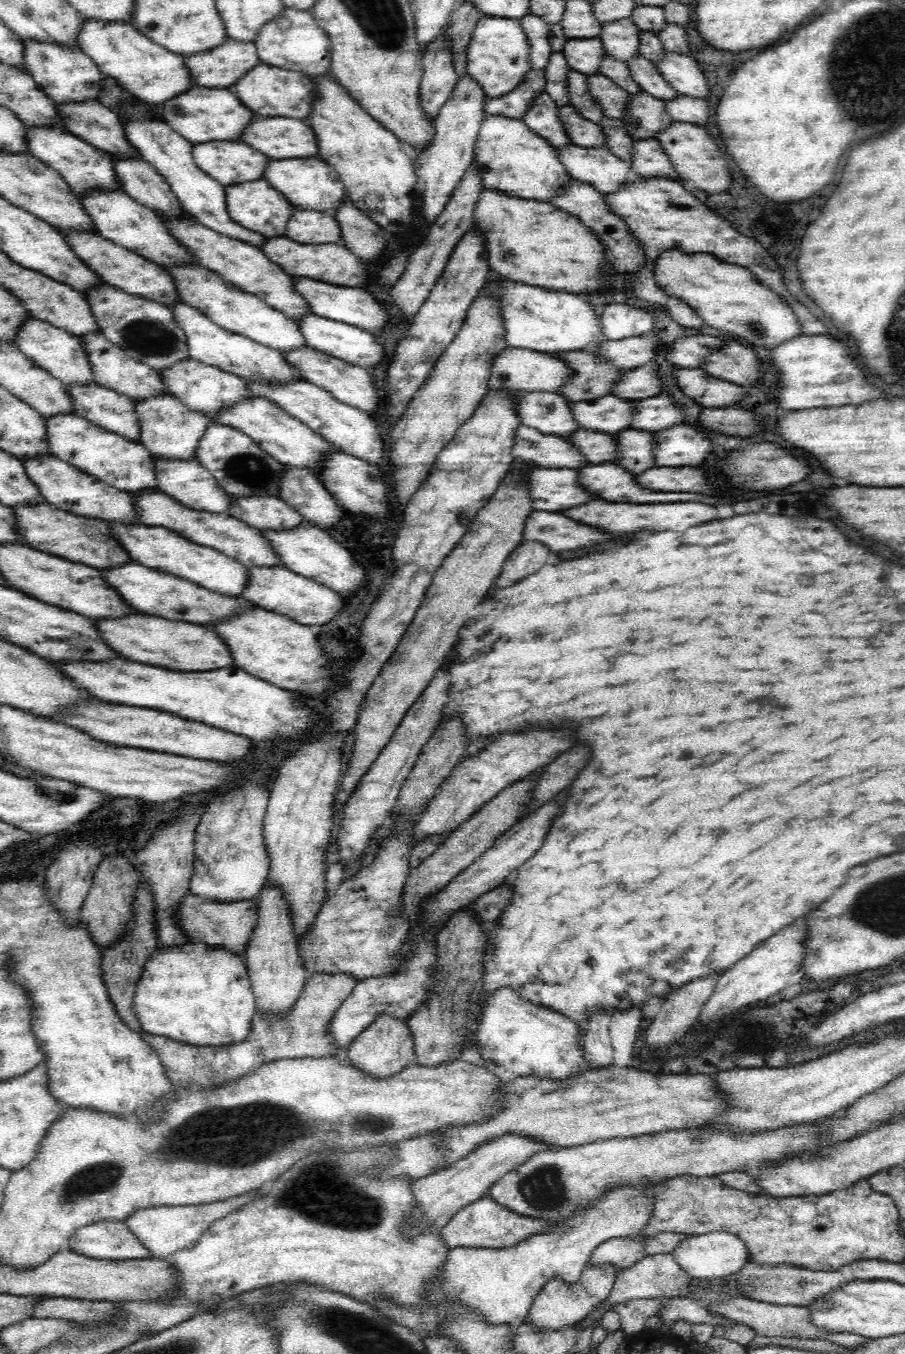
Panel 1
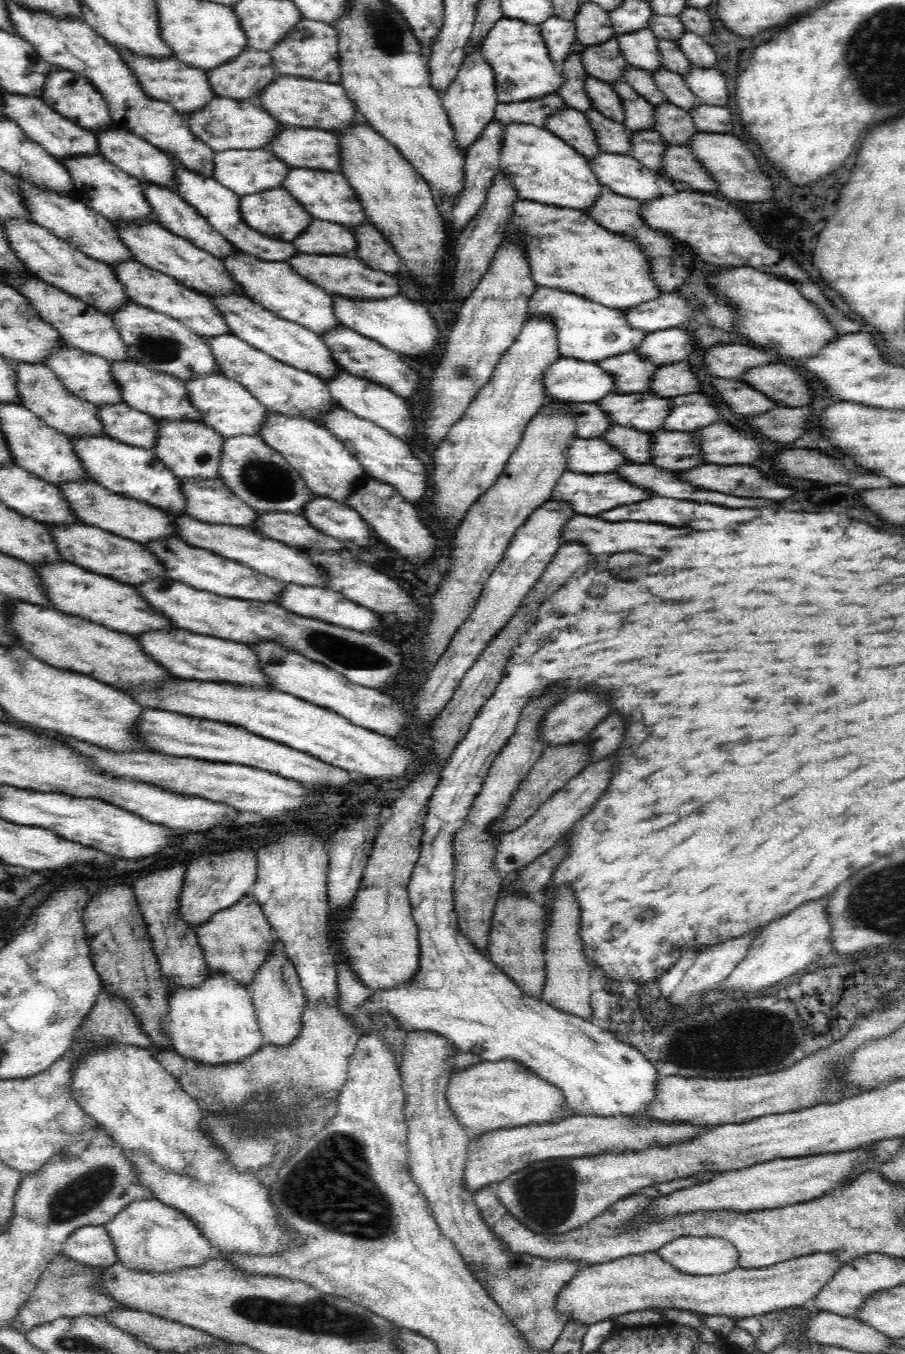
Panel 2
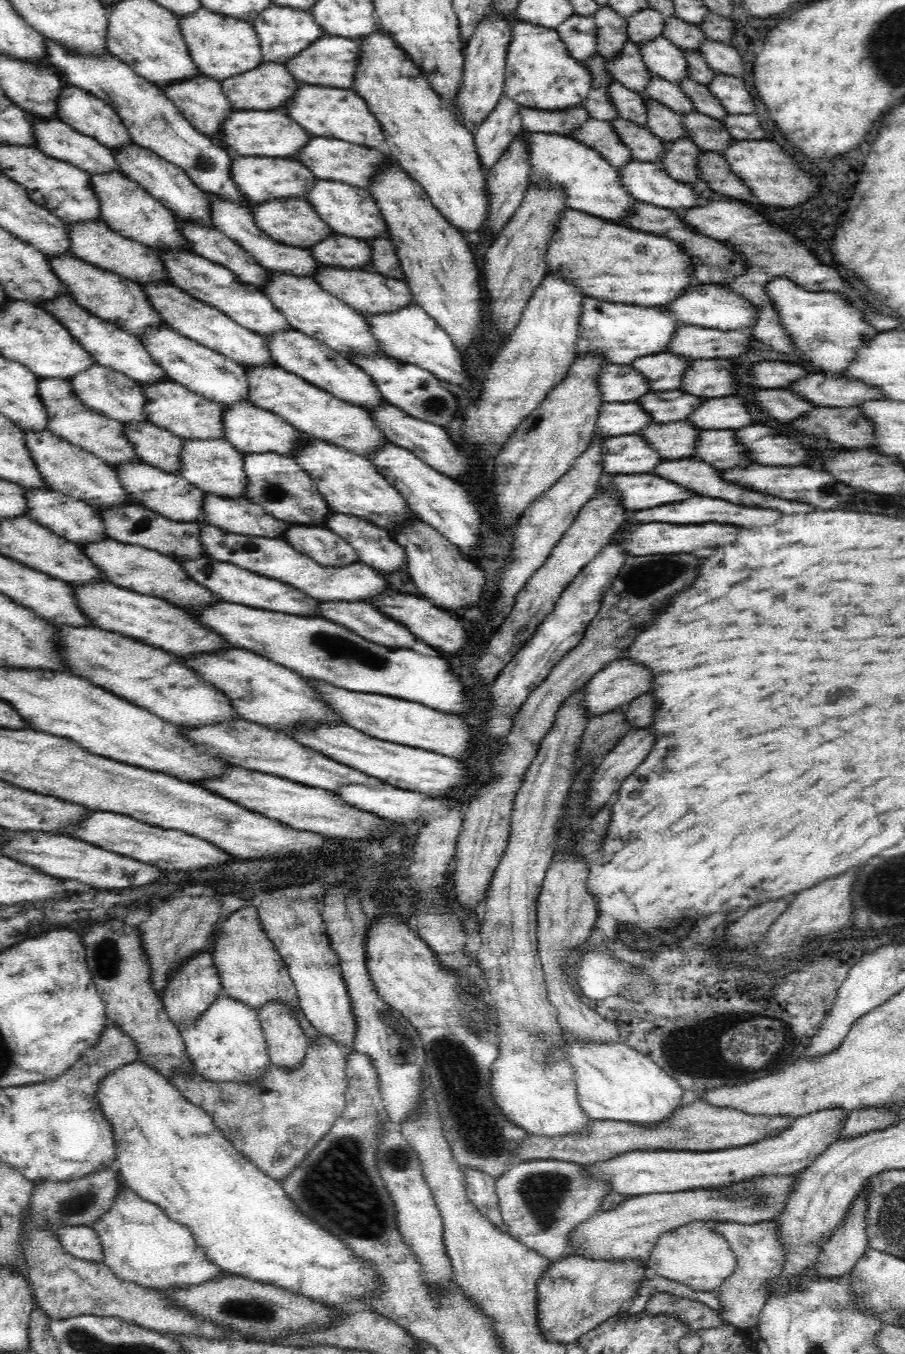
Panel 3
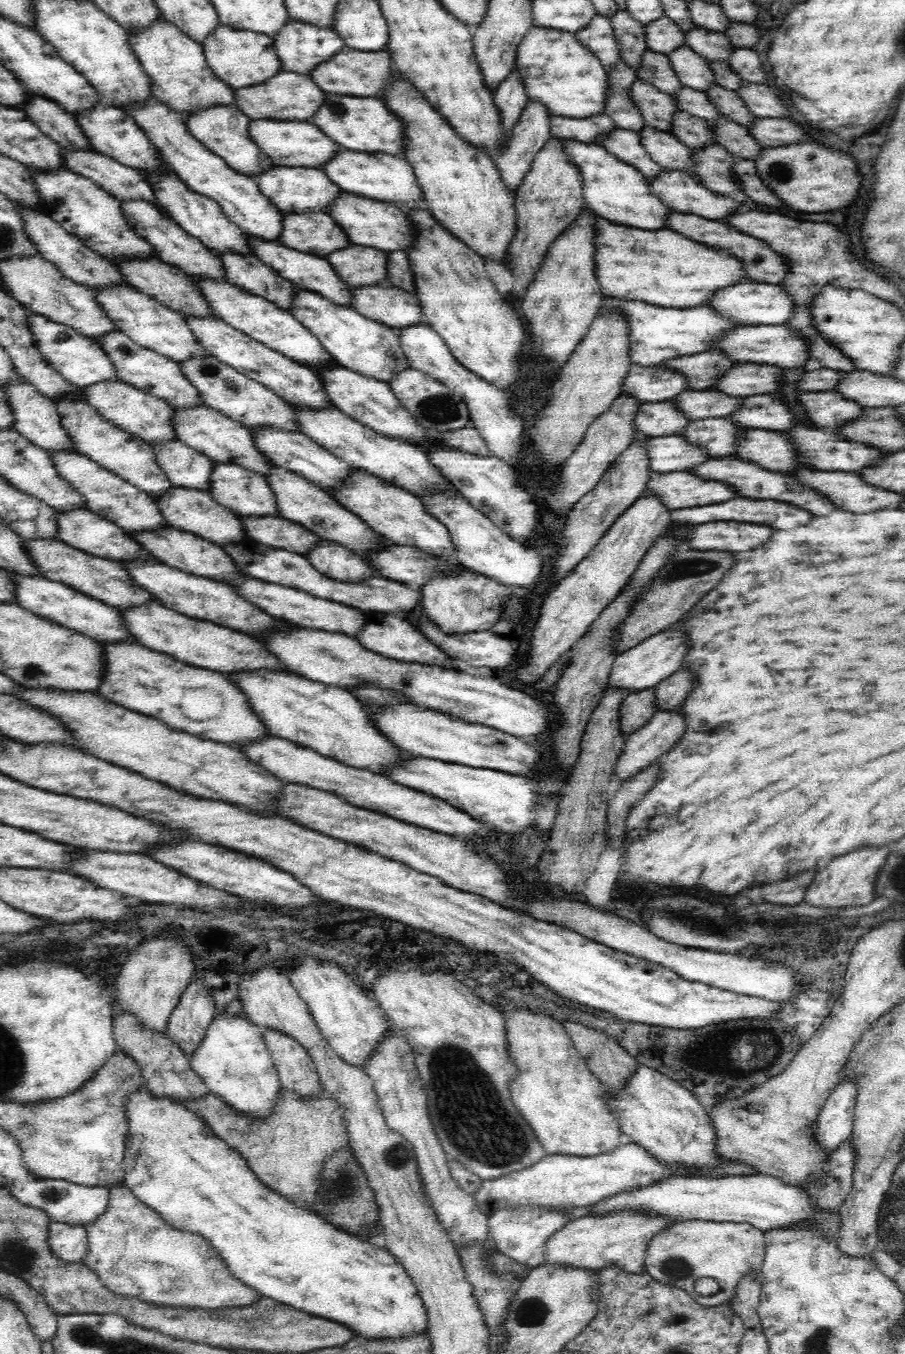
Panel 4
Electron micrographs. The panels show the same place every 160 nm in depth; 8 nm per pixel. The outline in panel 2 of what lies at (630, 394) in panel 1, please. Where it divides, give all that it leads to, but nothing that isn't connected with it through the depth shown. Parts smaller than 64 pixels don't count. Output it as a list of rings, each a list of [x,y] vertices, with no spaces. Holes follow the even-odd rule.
[[[690,360],[662,365],[653,376],[649,392],[662,398],[700,393],[702,383],[692,368]]]

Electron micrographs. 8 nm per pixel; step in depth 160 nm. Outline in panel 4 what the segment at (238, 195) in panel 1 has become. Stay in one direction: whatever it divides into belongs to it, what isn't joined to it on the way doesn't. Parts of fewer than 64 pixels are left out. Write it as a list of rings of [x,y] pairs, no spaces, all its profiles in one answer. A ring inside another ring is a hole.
[[[315,212],[286,216],[279,240],[288,248],[325,259],[331,252],[352,244],[332,217]]]

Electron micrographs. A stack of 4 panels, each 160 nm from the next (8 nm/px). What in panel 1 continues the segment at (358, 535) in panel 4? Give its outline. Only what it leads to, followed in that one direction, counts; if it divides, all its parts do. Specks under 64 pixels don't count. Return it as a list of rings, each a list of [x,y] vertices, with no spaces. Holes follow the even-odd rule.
[[[209,423],[206,434],[199,440],[195,456],[196,461],[211,472],[230,496],[279,496],[282,472],[285,472],[286,465],[264,452],[250,436],[236,428]]]

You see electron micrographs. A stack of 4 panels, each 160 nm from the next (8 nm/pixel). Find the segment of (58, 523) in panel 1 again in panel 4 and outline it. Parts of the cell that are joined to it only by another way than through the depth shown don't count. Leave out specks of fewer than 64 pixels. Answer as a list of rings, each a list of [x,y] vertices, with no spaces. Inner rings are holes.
[[[153,560],[143,563],[126,561],[124,565],[138,587],[149,592],[161,605],[174,609],[184,616],[210,621],[212,624],[234,629],[238,633],[252,637],[252,639],[260,639],[260,641],[263,637],[272,636],[274,633],[292,632],[295,628],[287,624],[285,620],[270,616],[255,604],[247,602],[241,594],[237,594],[237,591],[231,588],[231,585],[224,582],[190,575],[159,561],[155,563]]]

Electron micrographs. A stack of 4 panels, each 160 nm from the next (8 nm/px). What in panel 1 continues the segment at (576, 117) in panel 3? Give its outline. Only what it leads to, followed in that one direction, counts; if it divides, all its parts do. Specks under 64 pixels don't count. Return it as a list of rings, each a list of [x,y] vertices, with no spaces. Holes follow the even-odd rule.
[[[534,69],[508,94],[500,98],[488,97],[484,103],[485,114],[507,116],[523,122],[523,116],[533,105],[533,100],[544,91],[546,91],[545,72],[544,70]]]

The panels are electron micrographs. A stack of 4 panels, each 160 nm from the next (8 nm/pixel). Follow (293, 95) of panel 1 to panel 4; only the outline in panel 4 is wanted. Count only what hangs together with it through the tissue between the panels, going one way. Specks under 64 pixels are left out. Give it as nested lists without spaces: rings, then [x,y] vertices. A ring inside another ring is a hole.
[[[329,93],[310,122],[344,150],[404,157],[407,147],[405,128],[403,124],[398,124],[396,118],[398,116],[395,116],[382,100],[376,97],[353,97]]]

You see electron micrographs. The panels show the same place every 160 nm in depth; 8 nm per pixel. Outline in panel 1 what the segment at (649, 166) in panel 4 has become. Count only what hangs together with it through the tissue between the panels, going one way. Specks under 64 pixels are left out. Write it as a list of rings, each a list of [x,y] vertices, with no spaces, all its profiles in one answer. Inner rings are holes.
[[[544,91],[534,100],[533,105],[523,116],[523,123],[535,134],[545,138],[554,149],[562,150],[574,146],[559,117],[559,107]]]

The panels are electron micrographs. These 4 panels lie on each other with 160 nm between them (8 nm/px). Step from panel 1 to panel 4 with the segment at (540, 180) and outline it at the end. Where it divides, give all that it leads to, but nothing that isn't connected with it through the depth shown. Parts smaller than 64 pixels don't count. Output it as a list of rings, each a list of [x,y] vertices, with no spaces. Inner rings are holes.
[[[563,139],[562,142],[570,155],[570,162],[582,170],[584,208],[616,225],[653,231],[668,229],[668,218],[675,212],[652,193],[649,180],[638,168],[618,161],[602,146],[572,139]]]

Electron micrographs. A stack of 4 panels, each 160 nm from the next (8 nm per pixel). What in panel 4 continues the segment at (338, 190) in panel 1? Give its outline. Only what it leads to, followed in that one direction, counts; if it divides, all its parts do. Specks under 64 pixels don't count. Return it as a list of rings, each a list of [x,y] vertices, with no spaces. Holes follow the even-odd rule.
[[[342,193],[342,196],[339,196],[331,204],[329,216],[347,234],[347,238],[352,244],[377,248],[384,253],[396,249],[408,252],[414,246],[417,237],[418,227],[408,217],[408,212],[396,208],[393,204],[386,203],[386,201]]]

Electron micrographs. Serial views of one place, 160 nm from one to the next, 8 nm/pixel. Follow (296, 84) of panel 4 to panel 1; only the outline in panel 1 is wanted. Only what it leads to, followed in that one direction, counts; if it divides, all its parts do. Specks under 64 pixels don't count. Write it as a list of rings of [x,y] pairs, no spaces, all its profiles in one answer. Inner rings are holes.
[[[230,38],[209,51],[186,56],[184,61],[197,86],[219,89],[232,88],[250,68],[262,63],[253,42]]]

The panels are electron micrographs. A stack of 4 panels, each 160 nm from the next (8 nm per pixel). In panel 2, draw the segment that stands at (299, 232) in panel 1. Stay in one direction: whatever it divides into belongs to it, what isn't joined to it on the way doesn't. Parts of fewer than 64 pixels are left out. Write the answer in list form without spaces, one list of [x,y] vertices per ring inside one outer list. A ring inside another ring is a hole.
[[[314,219],[306,230],[300,233],[293,245],[300,253],[310,255],[356,256],[357,242],[353,231],[340,224]]]

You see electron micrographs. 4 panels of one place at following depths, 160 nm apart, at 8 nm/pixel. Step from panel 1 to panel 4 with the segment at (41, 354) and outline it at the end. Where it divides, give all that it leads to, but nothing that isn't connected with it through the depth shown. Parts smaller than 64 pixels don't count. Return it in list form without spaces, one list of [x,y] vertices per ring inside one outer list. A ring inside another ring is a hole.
[[[102,380],[101,383],[85,387],[83,391],[87,403],[94,407],[107,421],[129,434],[140,437],[151,447],[179,440],[174,430],[174,424],[171,422],[173,409],[165,400],[145,393],[134,385],[120,380]]]

